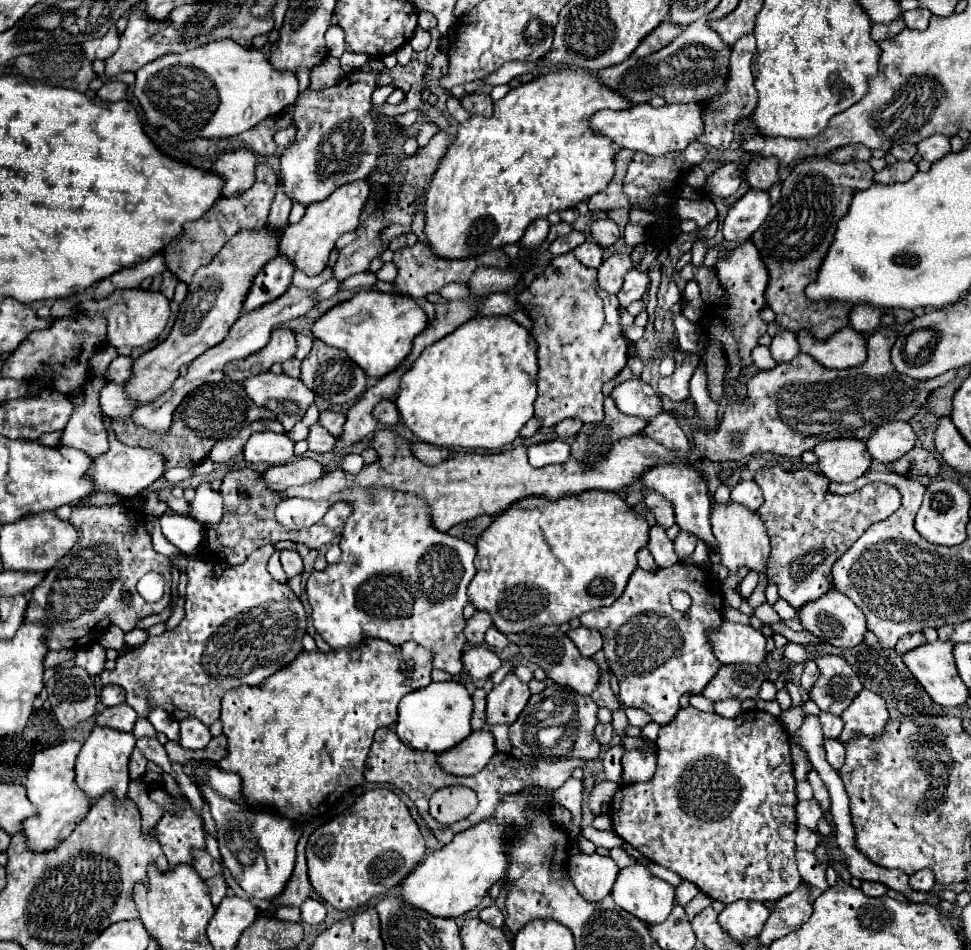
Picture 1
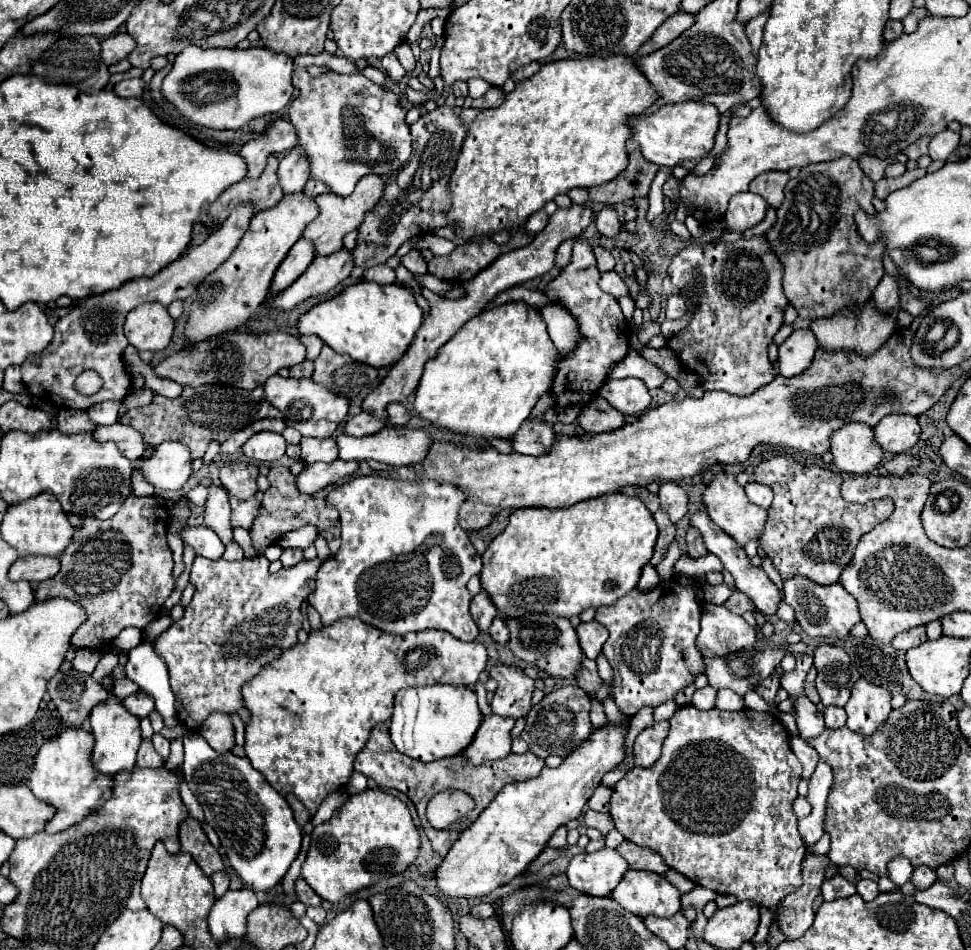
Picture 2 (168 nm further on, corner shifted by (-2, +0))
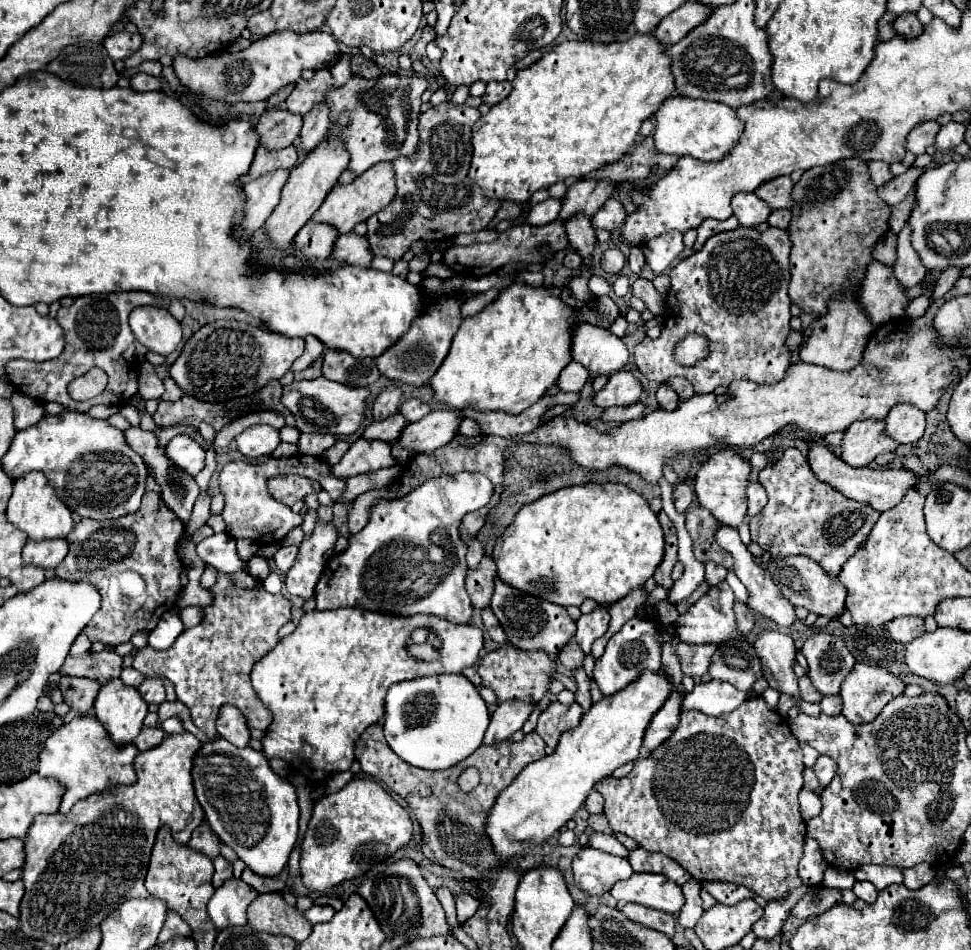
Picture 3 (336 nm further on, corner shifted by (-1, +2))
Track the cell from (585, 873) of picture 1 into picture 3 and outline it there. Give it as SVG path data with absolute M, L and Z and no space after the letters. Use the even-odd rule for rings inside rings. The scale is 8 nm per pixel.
M585 846L573 858L573 872L577 888L601 896L609 892L615 882L627 880L633 874L633 868L625 858Z

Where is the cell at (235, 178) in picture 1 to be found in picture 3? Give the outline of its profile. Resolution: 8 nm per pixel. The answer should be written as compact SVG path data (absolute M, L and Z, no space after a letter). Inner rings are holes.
M275 108L261 114L255 130L261 134L261 144L267 148L287 148L297 140L301 124L301 114L291 114L289 110Z

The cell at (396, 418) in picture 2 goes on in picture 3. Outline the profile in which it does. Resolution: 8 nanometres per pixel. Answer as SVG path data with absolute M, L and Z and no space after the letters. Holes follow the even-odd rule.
M410 399L401 406L401 414L405 414L405 418L409 422L415 422L415 420L421 420L424 416L427 416L431 412L431 406L421 402L421 400Z

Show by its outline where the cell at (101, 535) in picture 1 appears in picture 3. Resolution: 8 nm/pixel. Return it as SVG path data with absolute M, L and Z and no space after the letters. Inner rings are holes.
M147 492L141 508L117 520L81 518L67 536L69 554L57 566L57 576L67 580L83 580L99 586L101 608L85 628L91 642L99 640L109 648L129 642L135 632L151 632L163 612L175 608L181 594L183 562L177 546L183 538L183 522L165 506L159 492ZM135 572L143 578L143 588L131 584L123 576Z

